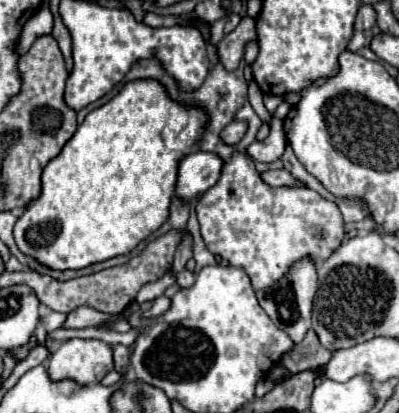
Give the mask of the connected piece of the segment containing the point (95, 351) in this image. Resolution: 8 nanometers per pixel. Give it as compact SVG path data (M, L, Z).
M73 338L59 346L47 362L53 380L75 380L81 386L101 382L113 370L113 348L95 338Z

